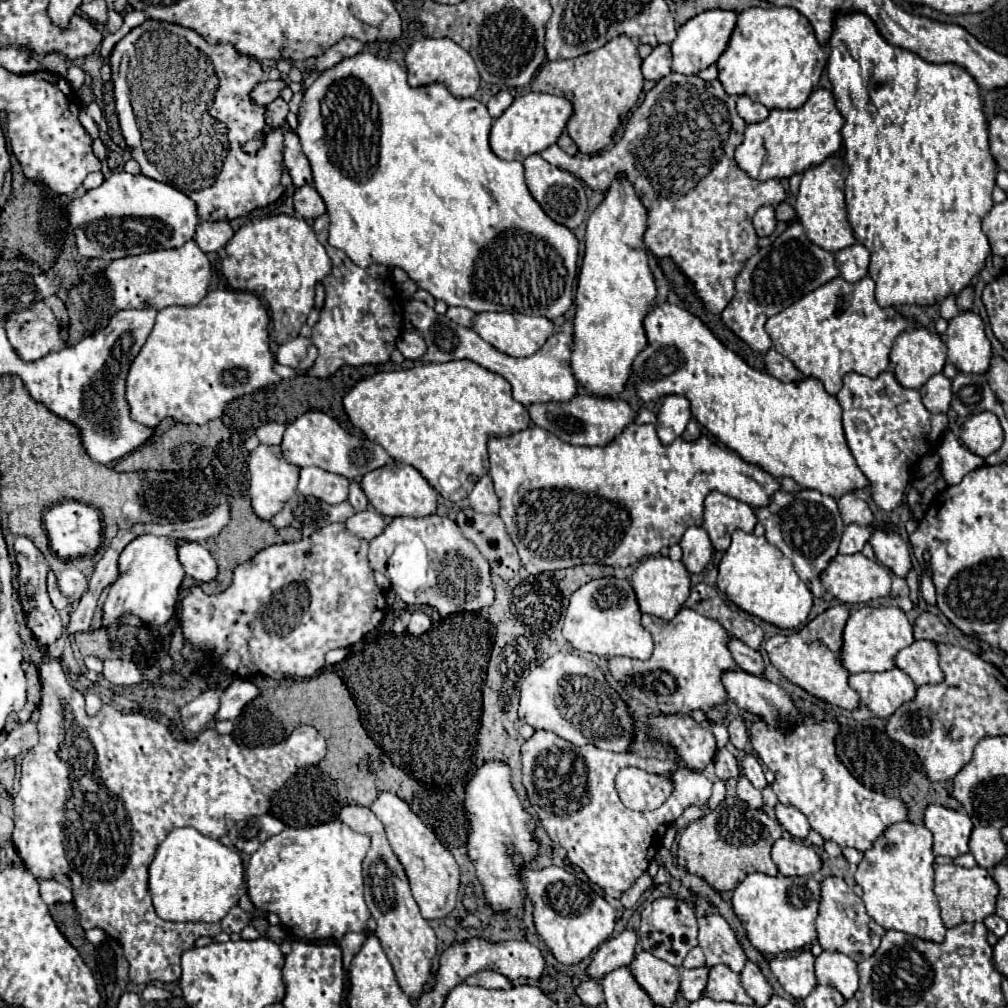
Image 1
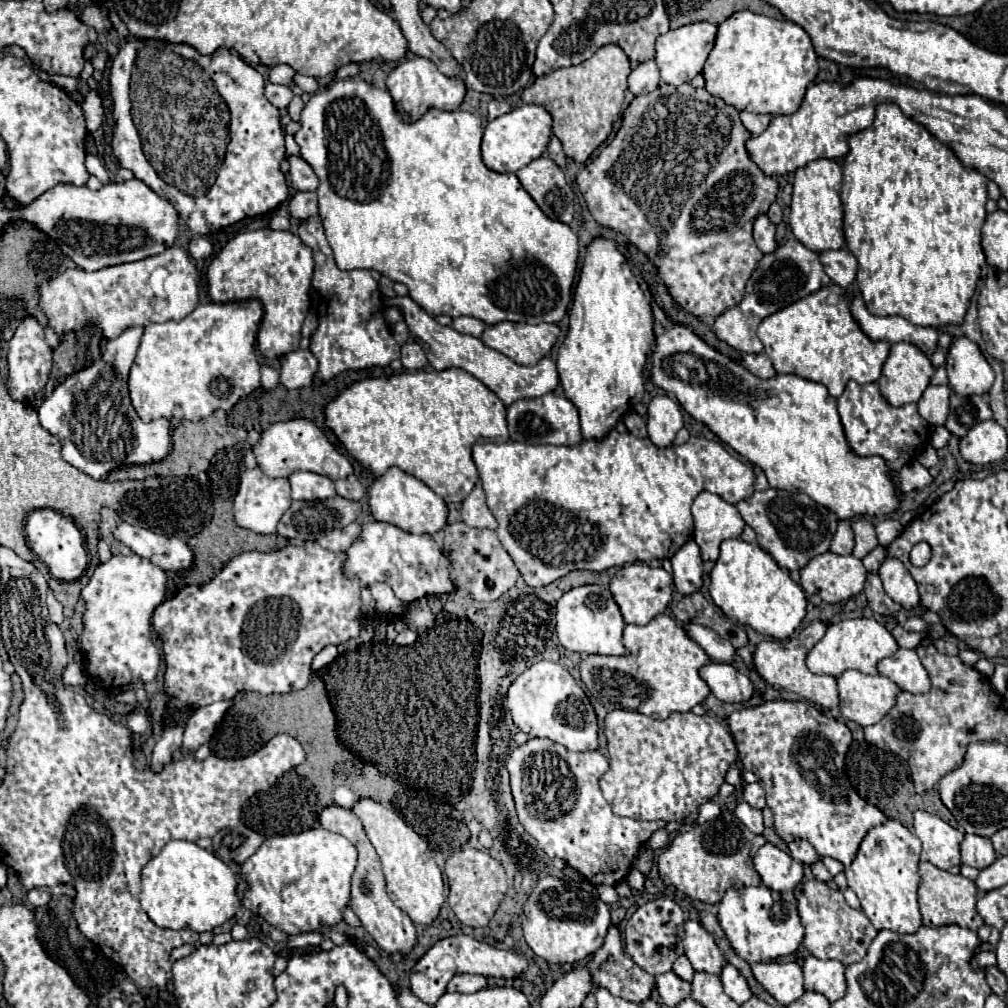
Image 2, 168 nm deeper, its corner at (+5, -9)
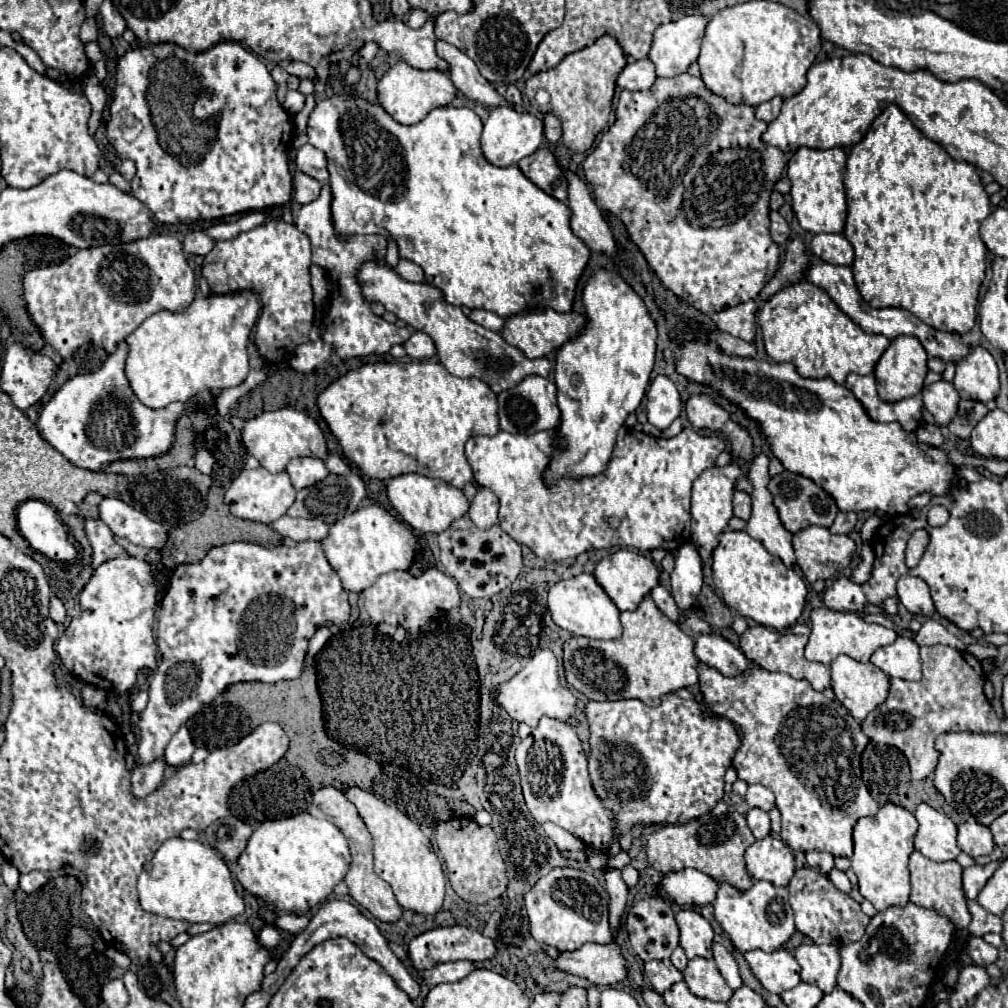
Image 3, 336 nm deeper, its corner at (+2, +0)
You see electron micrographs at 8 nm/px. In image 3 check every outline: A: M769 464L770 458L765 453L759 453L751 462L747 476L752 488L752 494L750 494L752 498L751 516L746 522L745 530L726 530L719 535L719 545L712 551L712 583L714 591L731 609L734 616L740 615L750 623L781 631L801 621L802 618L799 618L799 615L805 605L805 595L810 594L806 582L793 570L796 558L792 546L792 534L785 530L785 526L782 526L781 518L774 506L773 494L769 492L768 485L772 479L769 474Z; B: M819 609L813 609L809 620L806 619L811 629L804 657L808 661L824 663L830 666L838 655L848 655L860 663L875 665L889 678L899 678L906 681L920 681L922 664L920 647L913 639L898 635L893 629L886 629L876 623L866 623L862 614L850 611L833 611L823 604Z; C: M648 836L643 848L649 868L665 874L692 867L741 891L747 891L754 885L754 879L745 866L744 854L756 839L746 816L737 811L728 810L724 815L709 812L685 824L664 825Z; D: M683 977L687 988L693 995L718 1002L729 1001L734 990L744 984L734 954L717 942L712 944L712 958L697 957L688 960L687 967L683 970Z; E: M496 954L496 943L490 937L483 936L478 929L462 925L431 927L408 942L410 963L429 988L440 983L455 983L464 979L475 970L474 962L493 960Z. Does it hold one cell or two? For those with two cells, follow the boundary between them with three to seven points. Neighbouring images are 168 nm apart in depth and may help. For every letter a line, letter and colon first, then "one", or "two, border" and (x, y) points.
A: two, border (743, 530), (746, 530), (792, 569)
B: two, border (898, 635), (889, 644), (880, 646), (870, 656), (870, 661)
C: one
D: two, border (712, 957), (722, 978), (734, 989)
E: two, border (473, 962), (467, 959), (448, 960), (439, 962), (429, 968), (417, 970)

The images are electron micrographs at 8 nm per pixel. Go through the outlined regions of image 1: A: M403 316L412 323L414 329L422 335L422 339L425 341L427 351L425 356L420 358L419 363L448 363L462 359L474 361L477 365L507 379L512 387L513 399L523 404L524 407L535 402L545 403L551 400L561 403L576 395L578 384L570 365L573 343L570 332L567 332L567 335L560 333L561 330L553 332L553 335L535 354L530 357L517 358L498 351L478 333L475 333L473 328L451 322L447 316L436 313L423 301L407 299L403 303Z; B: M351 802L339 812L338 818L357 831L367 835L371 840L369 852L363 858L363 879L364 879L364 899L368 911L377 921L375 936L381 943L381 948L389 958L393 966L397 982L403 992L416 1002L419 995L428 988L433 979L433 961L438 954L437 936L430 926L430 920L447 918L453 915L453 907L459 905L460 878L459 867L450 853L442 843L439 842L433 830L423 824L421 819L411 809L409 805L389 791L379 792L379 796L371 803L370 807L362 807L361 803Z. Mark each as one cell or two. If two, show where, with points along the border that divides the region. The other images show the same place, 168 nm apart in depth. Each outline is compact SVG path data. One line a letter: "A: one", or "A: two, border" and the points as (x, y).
A: one
B: two, border (369, 807), (382, 824), (390, 849), (404, 870), (412, 898), (420, 914), (428, 921)

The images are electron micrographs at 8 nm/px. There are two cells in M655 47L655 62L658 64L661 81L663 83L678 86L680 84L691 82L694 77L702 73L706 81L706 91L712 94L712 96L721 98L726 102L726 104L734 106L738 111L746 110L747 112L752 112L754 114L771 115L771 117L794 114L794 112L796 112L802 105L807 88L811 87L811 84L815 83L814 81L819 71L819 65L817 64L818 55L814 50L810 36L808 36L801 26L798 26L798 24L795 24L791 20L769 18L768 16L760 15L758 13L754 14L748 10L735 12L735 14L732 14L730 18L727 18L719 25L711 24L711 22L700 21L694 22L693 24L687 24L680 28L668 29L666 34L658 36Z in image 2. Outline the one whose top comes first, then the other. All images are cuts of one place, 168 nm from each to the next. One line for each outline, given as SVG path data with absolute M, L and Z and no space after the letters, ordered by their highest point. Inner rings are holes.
M748 10L735 12L718 25L714 48L703 64L706 91L736 110L774 116L794 114L802 105L807 88L815 83L819 71L818 55L810 36L791 20L769 18Z
M700 21L687 24L676 29L668 29L666 34L658 36L656 39L656 57L661 81L666 84L680 85L689 83L698 74L703 72L703 64L706 63L707 56L714 48L715 36L718 32L718 25L711 22Z

